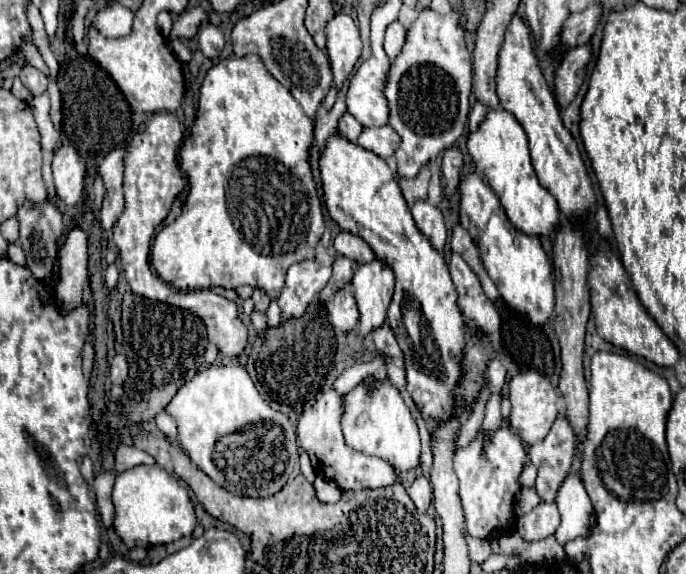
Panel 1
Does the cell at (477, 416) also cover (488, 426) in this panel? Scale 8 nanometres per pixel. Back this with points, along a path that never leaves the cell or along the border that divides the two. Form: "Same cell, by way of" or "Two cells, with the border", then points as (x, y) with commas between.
Two cells, with the border (481, 431), (482, 422), (485, 418), (485, 405), (488, 401), (489, 395), (491, 394), (491, 391)

